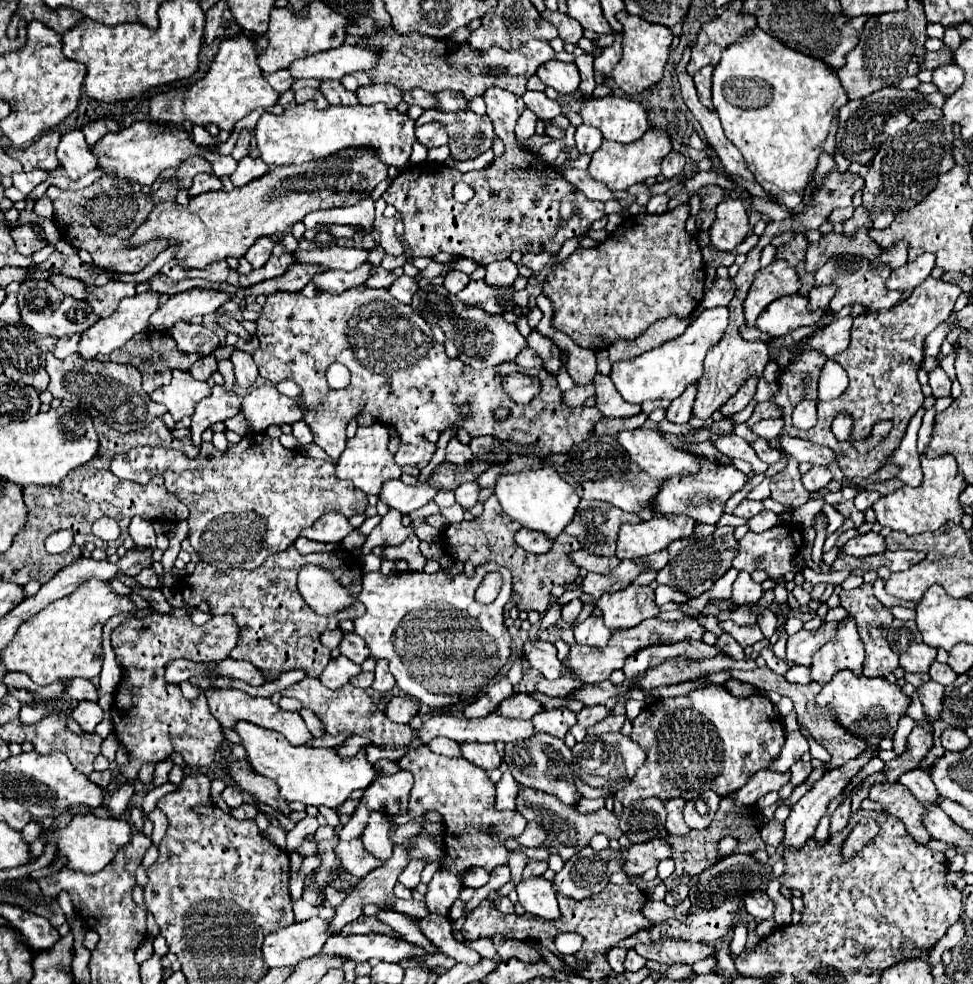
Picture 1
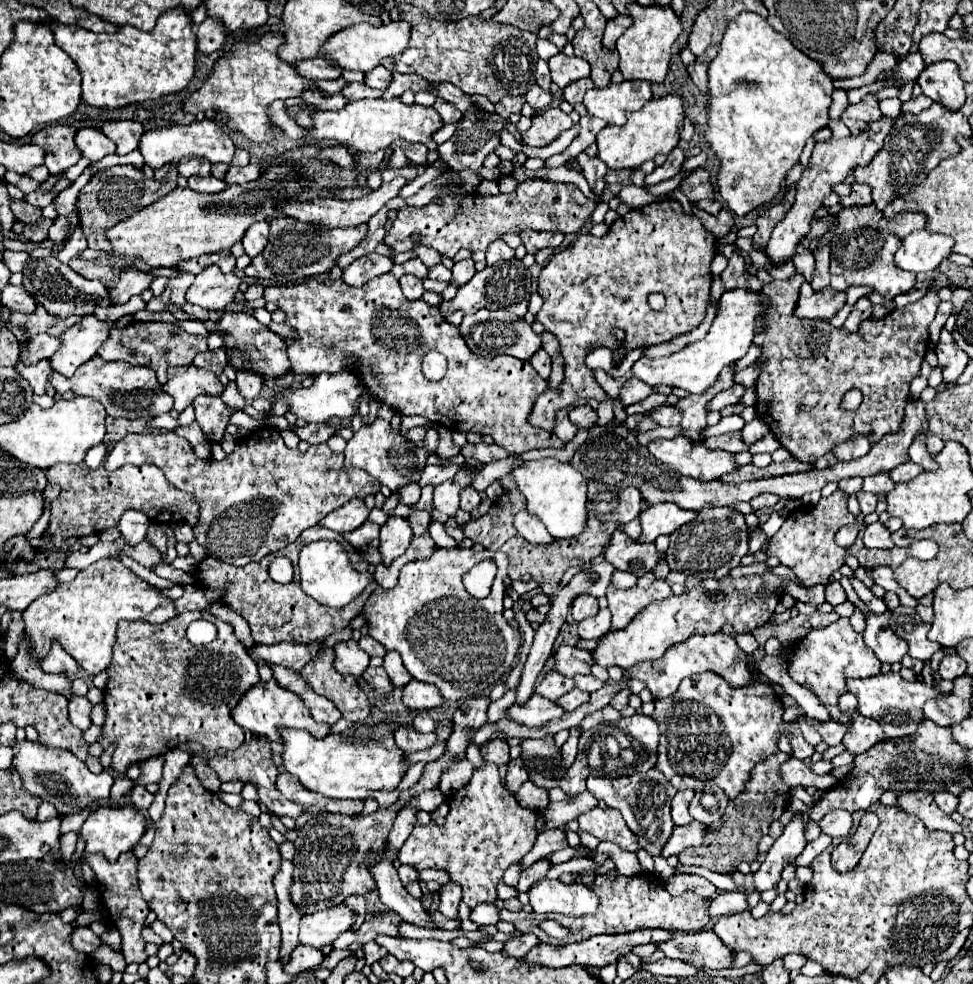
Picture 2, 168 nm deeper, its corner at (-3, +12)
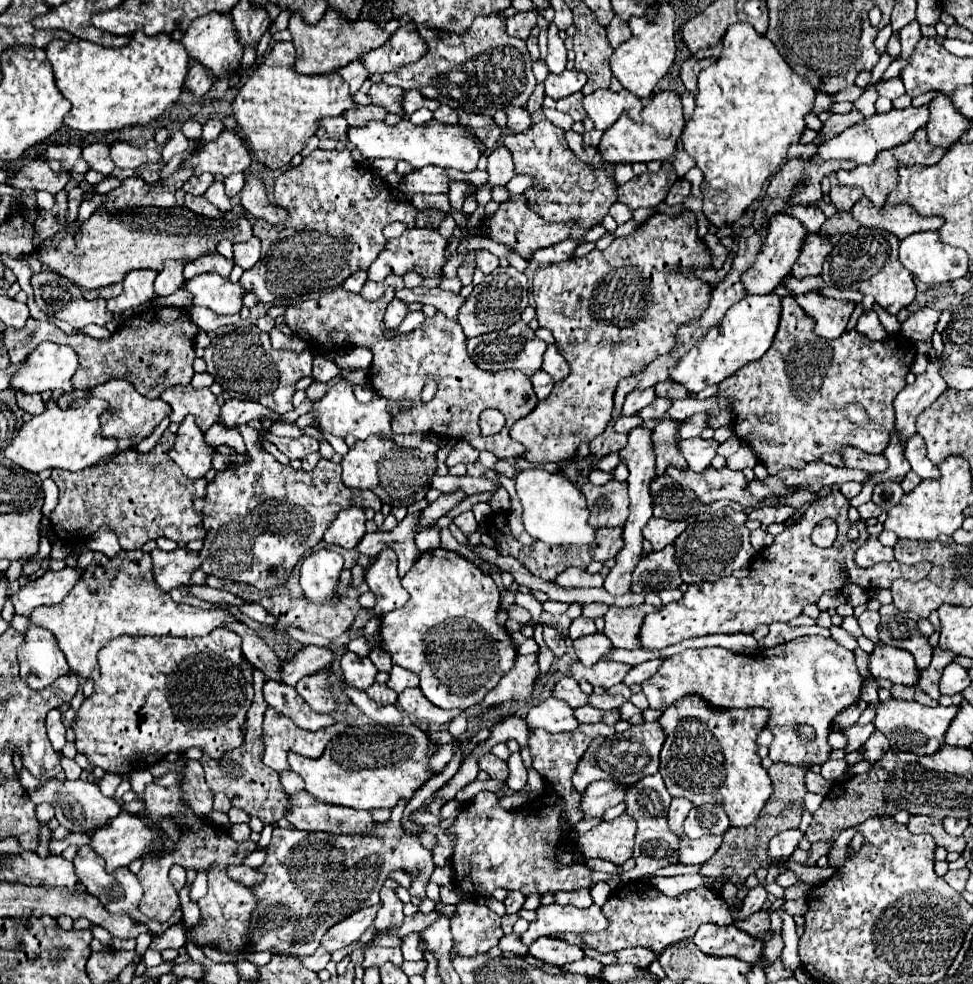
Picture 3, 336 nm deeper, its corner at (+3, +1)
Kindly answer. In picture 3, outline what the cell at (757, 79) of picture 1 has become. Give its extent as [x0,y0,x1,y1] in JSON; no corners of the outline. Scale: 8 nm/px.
[680,23,816,227]

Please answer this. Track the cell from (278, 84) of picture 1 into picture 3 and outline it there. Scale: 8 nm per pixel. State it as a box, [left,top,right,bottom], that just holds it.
[338,61,370,93]

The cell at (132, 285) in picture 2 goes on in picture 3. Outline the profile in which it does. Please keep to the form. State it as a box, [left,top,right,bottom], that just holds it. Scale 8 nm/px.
[116,269,156,311]

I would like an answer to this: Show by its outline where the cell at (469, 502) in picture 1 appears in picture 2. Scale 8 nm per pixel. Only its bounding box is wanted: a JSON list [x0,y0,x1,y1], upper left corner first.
[460,486,480,512]

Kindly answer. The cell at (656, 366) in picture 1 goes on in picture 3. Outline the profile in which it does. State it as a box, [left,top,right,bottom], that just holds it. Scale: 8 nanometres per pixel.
[670,295,782,393]

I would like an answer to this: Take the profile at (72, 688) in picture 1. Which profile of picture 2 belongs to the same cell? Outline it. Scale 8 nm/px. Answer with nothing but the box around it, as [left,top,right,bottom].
[40,644,80,676]

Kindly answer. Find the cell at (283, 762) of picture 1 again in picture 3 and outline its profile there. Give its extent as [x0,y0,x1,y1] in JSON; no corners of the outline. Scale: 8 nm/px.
[288,725,438,811]

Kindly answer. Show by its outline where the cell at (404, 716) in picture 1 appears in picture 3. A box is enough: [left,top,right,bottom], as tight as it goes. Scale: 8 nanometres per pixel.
[398,687,460,723]

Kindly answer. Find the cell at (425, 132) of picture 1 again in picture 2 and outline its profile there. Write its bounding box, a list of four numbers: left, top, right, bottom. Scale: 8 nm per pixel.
[434,100,462,124]

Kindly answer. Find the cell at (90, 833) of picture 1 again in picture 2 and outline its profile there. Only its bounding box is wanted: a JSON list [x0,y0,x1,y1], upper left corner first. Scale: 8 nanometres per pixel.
[80,806,144,862]

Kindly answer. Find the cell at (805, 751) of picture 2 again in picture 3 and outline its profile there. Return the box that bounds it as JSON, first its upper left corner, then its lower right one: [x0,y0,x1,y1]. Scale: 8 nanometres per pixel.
[642,637,864,765]

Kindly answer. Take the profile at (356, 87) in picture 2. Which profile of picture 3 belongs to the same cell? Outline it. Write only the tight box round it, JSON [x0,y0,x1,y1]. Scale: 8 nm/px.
[344,105,386,125]

